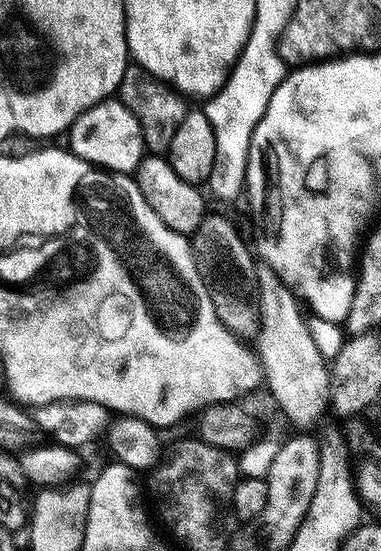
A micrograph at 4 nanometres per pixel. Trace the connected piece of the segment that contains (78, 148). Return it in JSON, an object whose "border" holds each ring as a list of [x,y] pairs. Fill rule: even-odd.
{"border":[[[118,98],[103,100],[93,108],[86,109],[68,129],[66,139],[67,147],[78,158],[97,168],[106,168],[109,172],[133,173],[146,154],[138,118],[134,118],[134,114],[130,114],[130,110],[126,110]]]}

